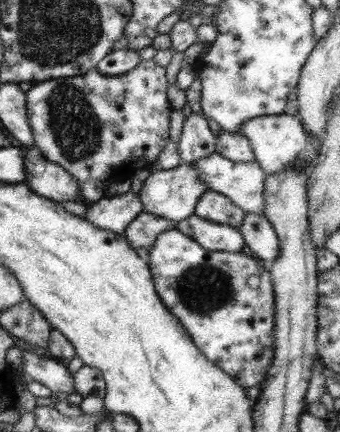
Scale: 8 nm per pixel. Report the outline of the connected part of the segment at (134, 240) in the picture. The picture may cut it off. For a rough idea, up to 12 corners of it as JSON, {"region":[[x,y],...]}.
{"region":[[143,211],[123,234],[133,250],[149,249],[159,233],[176,229],[166,218]]}

